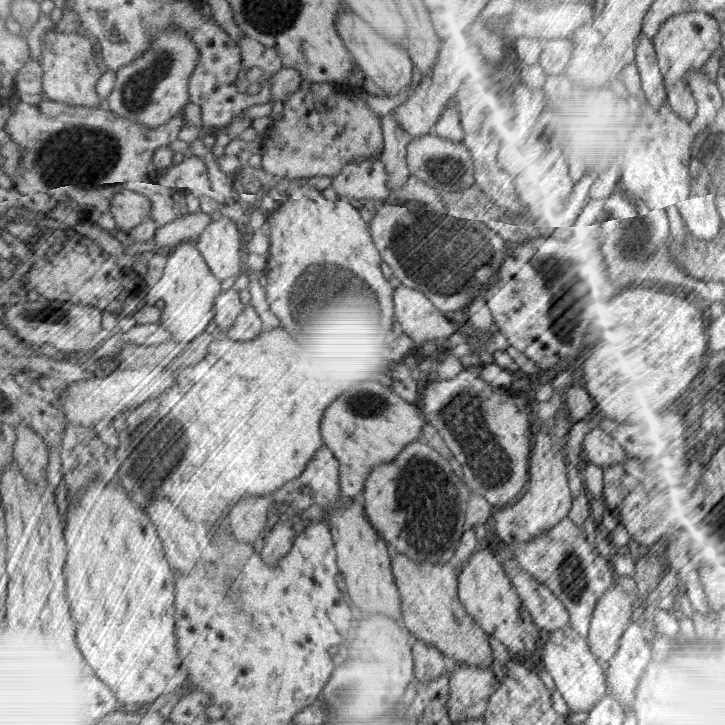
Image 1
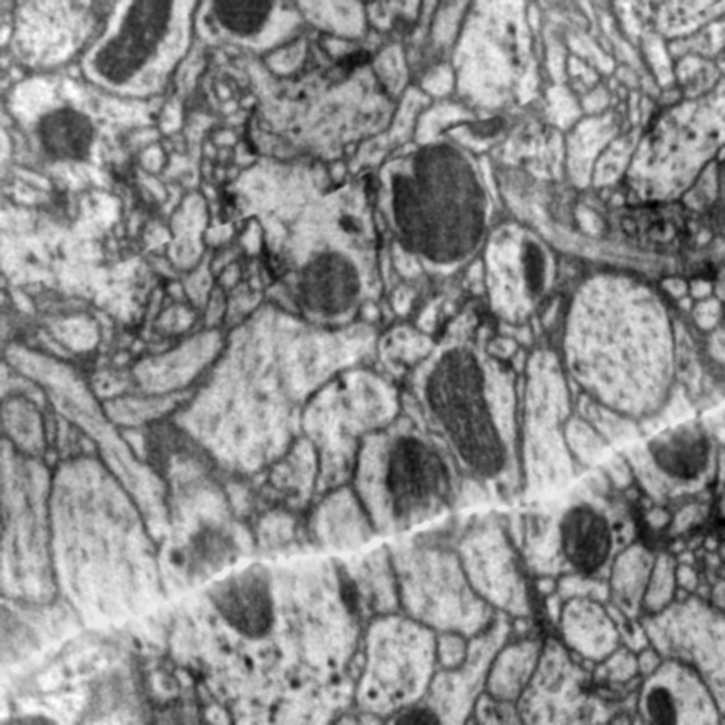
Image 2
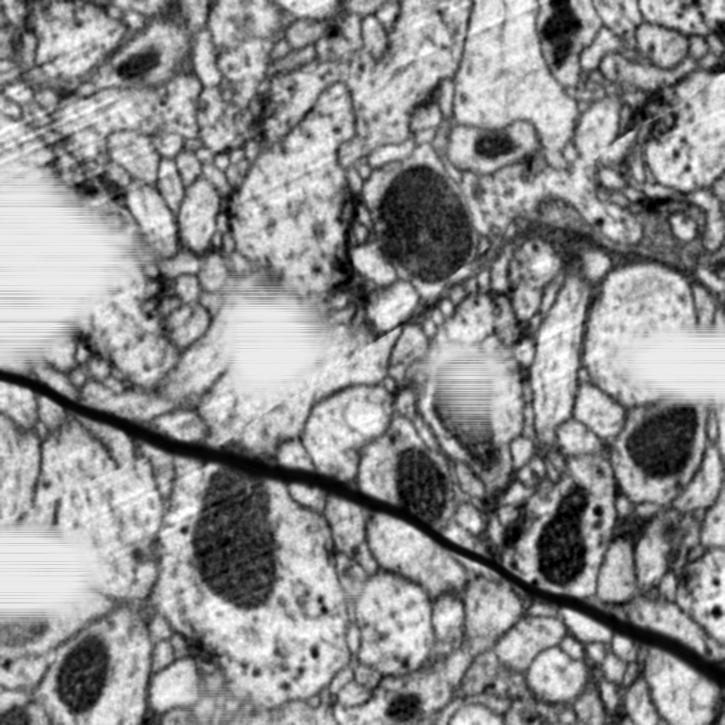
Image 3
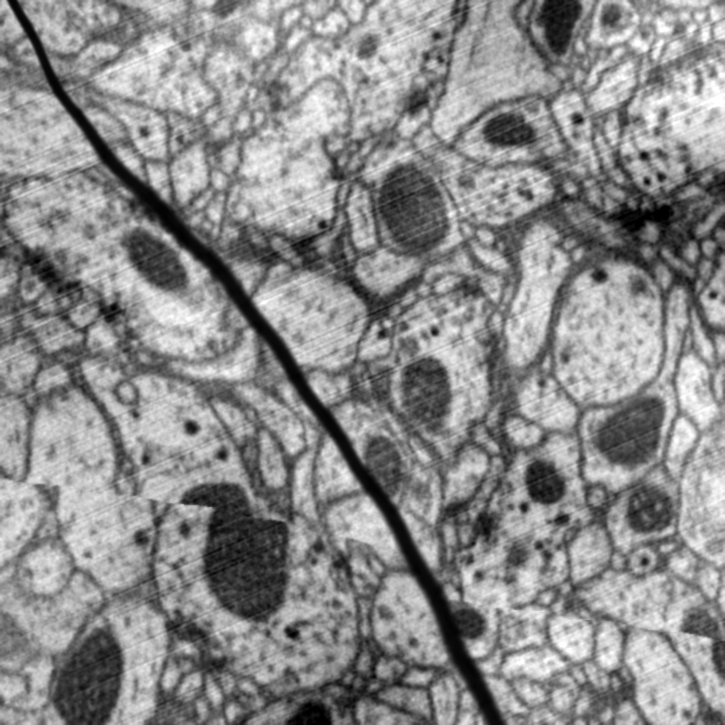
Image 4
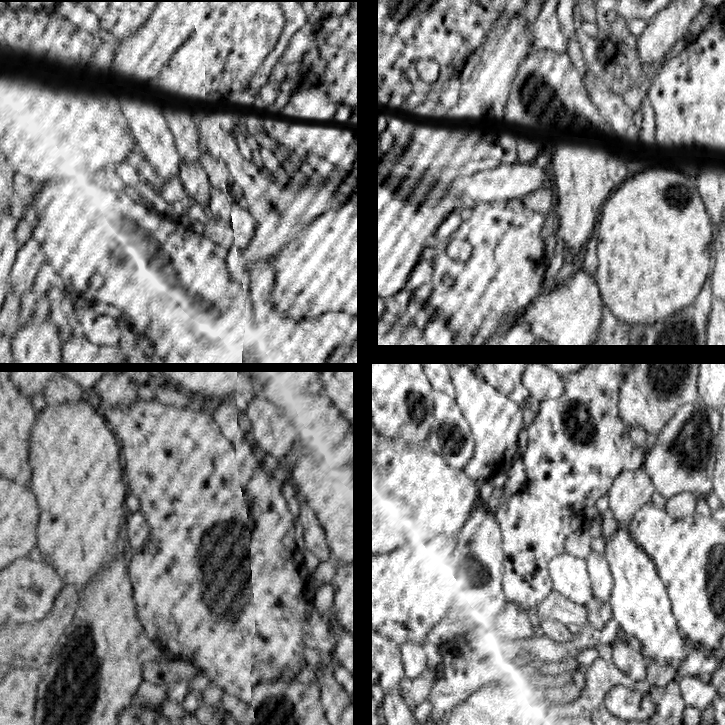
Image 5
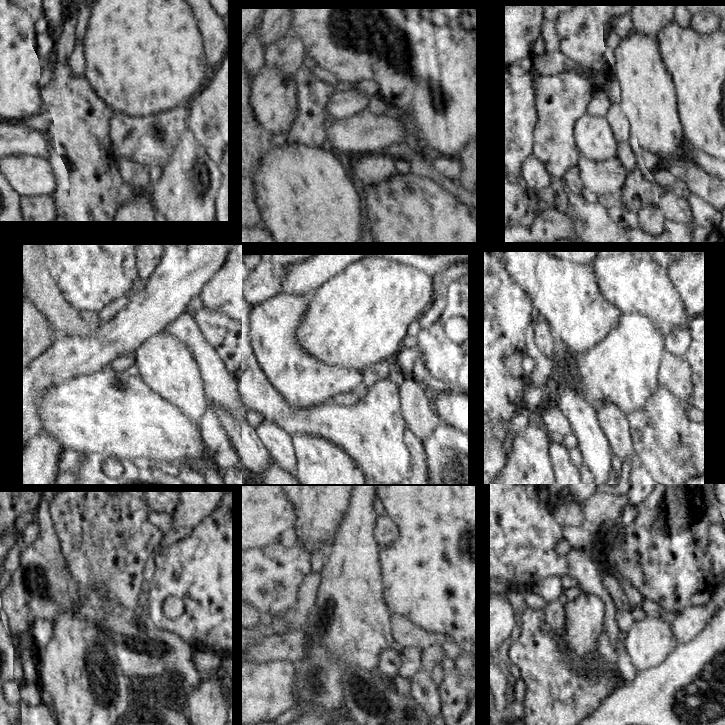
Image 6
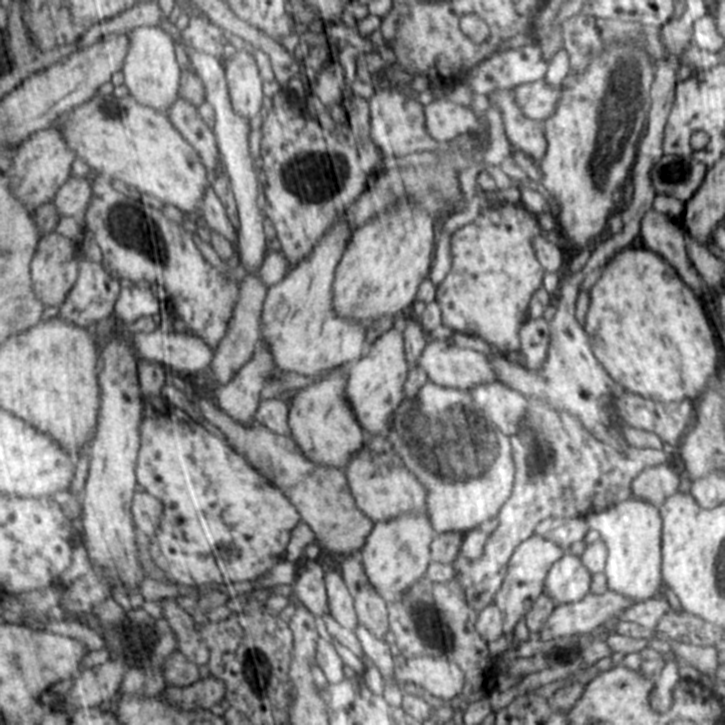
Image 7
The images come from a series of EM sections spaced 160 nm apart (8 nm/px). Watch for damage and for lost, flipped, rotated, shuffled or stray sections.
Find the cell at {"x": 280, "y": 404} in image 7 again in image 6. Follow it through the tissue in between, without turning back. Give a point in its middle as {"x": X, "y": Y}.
{"x": 281, "y": 442}

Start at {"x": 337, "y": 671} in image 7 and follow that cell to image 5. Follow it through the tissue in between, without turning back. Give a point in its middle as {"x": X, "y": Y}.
{"x": 342, "y": 715}

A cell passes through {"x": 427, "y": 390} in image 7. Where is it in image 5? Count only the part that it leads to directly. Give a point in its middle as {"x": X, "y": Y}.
{"x": 495, "y": 421}

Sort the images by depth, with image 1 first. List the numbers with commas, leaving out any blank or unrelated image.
1, 2, 3, 4, 5, 6, 7

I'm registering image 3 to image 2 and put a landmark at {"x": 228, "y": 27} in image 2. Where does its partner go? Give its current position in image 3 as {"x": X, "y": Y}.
{"x": 234, "y": 32}

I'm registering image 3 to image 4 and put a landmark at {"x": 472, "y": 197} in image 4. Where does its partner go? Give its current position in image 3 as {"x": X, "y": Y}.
{"x": 484, "y": 208}

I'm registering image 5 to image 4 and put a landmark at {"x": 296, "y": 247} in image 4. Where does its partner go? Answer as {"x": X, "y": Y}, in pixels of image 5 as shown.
{"x": 317, "y": 202}

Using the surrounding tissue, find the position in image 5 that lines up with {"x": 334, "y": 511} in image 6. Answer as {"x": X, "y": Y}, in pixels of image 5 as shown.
{"x": 97, "y": 516}

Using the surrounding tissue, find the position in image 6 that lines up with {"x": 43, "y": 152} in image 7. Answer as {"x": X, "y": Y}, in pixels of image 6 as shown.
{"x": 50, "y": 433}

